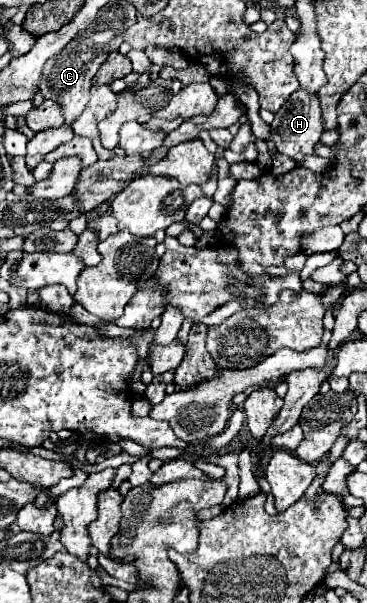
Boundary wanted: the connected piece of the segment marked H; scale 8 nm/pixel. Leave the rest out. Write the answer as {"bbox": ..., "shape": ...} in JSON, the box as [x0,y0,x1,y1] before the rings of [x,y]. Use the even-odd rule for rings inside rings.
{"bbox":[271,89,323,163],"shape":[[[299,89],[293,95],[289,95],[287,103],[283,103],[281,109],[275,113],[275,121],[271,123],[271,141],[275,143],[277,151],[301,163],[307,153],[313,153],[313,147],[319,141],[321,131],[323,131],[323,121],[321,121],[319,97],[309,91]]]}

